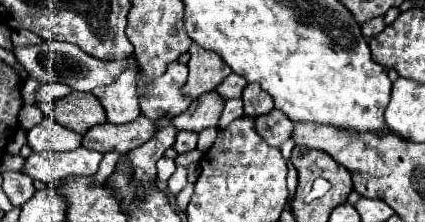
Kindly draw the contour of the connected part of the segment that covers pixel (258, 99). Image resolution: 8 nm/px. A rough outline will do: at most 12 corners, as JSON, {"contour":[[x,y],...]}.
{"contour":[[257,82],[243,90],[245,116],[269,114],[271,96]]}

